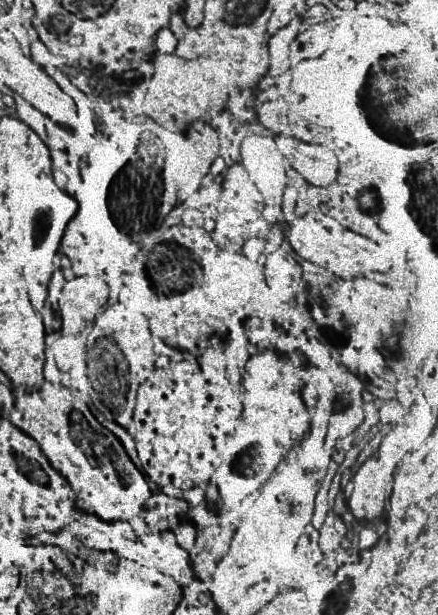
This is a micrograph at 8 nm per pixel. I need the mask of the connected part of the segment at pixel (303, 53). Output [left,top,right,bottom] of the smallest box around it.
[286,24,328,66]

